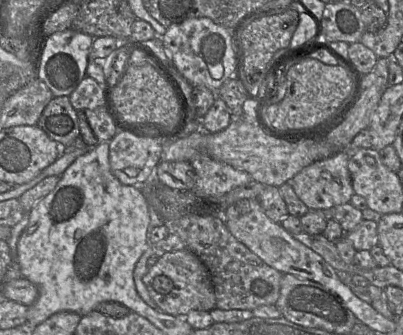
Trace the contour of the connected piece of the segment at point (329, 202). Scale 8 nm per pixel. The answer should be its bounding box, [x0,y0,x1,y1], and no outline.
[286,151,354,210]

